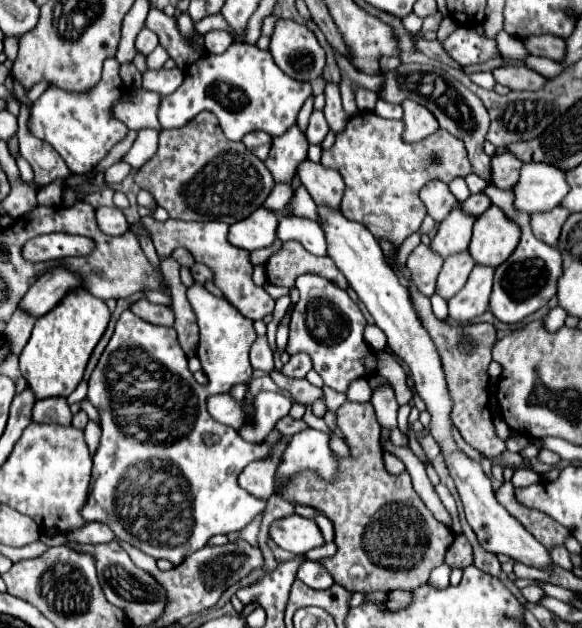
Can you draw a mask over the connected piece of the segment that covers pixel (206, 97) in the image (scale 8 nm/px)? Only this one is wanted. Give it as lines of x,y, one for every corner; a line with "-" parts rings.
231,44
227,52
223,54
205,54
199,58
199,62
193,62
187,72
183,84
177,88
177,92
163,96
159,104
159,122
163,129
183,128
189,120
193,120
199,112
211,110
221,120
221,128
229,140
241,140
245,134
263,130
269,136
281,136
287,126
293,126
297,120
297,114
303,106
303,102
311,94
309,82
299,82
283,74
279,66
275,66
269,50
259,50
257,46
247,44

